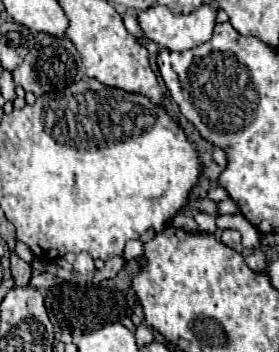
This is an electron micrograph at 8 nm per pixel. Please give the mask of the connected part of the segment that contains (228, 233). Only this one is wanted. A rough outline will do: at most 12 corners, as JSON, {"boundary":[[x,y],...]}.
{"boundary":[[223,230],[221,242],[243,252],[241,234],[237,230]]}

